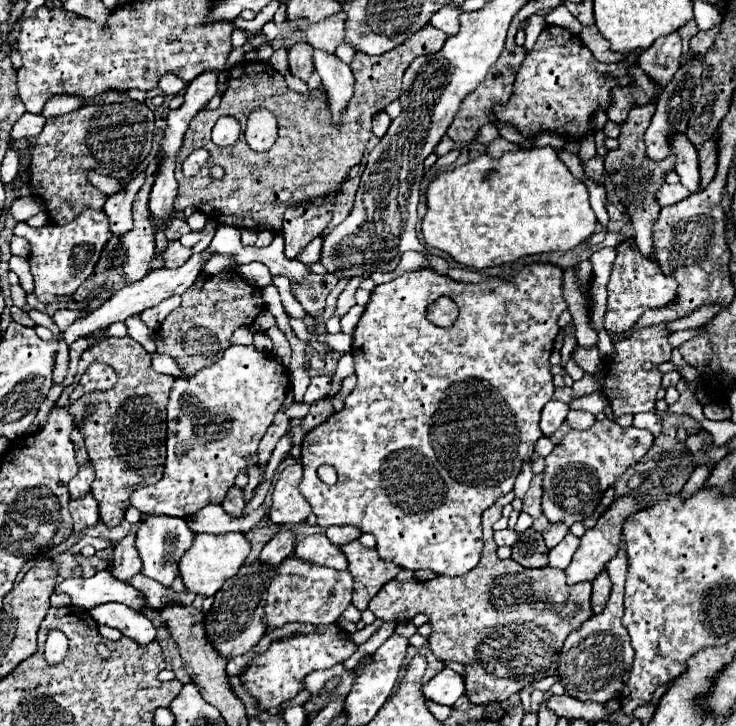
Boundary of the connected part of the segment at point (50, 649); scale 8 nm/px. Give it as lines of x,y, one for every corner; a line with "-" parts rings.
51,630
49,636
47,636
47,642
45,642
45,658
49,664
59,664
65,654
67,654
67,648
69,648
69,640
63,632
59,630

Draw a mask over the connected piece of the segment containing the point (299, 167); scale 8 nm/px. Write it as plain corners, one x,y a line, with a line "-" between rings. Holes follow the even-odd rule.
427,26
423,28
423,32
417,32
415,36
411,36
411,40
395,48
395,52
385,52
383,56
363,56
361,52
357,52
351,62
351,70
355,76
355,92
351,104
347,106
347,112
343,114
341,128
335,128
331,124
331,112
327,108
325,94
311,90
309,96
303,96
289,88
279,88
279,82
285,82
285,78
279,72
275,72
271,64
247,60
239,62
233,70
229,70
229,88
223,94
219,108
201,110
187,128
175,168
175,176
179,182
179,196
175,200
177,212
183,212
187,206
193,206
217,224
235,226
241,230
247,228
281,232
283,212
287,206
315,200
319,196
327,196
339,190
351,166
361,162
365,146
373,134
373,116
385,110
389,102
399,100
401,78
407,66
421,54
439,52
445,40
445,32
-
255,108
267,108
275,112
279,124
279,138
269,152
253,152
247,146
243,134
233,146
213,144
211,130
221,116
231,114
239,120
241,126
245,126
247,114
251,114
-
197,148
207,148
209,160
195,176
185,178
181,172
181,162
-
215,164
221,164
225,168
225,176
221,180
213,180
209,176
209,170

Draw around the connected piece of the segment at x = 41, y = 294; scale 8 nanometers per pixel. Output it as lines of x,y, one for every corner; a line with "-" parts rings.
83,210
73,222
67,226
43,226
31,228
26,222
19,222
15,226
15,236
27,238
31,244
31,274
35,278
35,296
41,304
51,304
55,298
69,298
75,290
89,278
93,272
101,250
105,248
111,232
107,232
107,216
95,210

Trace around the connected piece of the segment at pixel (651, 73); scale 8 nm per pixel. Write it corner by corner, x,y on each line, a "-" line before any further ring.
671,34
659,38
651,48
647,48
647,52
641,52
639,68
655,84
665,88
679,70
679,58
681,58
681,38
679,34

